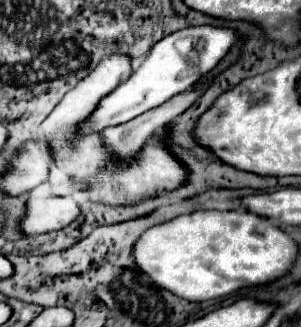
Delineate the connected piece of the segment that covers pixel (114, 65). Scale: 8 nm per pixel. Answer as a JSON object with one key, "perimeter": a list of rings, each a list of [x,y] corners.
{"perimeter":[[[110,54],[102,58],[102,62],[86,78],[82,78],[72,90],[64,94],[60,104],[42,122],[42,136],[48,142],[54,164],[68,178],[76,178],[76,182],[88,182],[88,190],[84,190],[84,194],[90,202],[106,206],[120,206],[120,202],[140,202],[140,198],[152,198],[152,194],[172,192],[176,186],[184,186],[184,178],[188,178],[184,174],[184,166],[180,166],[178,158],[164,144],[164,134],[154,134],[150,140],[146,140],[136,158],[124,162],[124,158],[112,158],[112,154],[108,154],[100,132],[82,132],[80,126],[94,114],[100,96],[104,96],[100,94],[100,80],[118,80],[118,74],[132,74],[132,70],[132,58],[126,54]]]}

